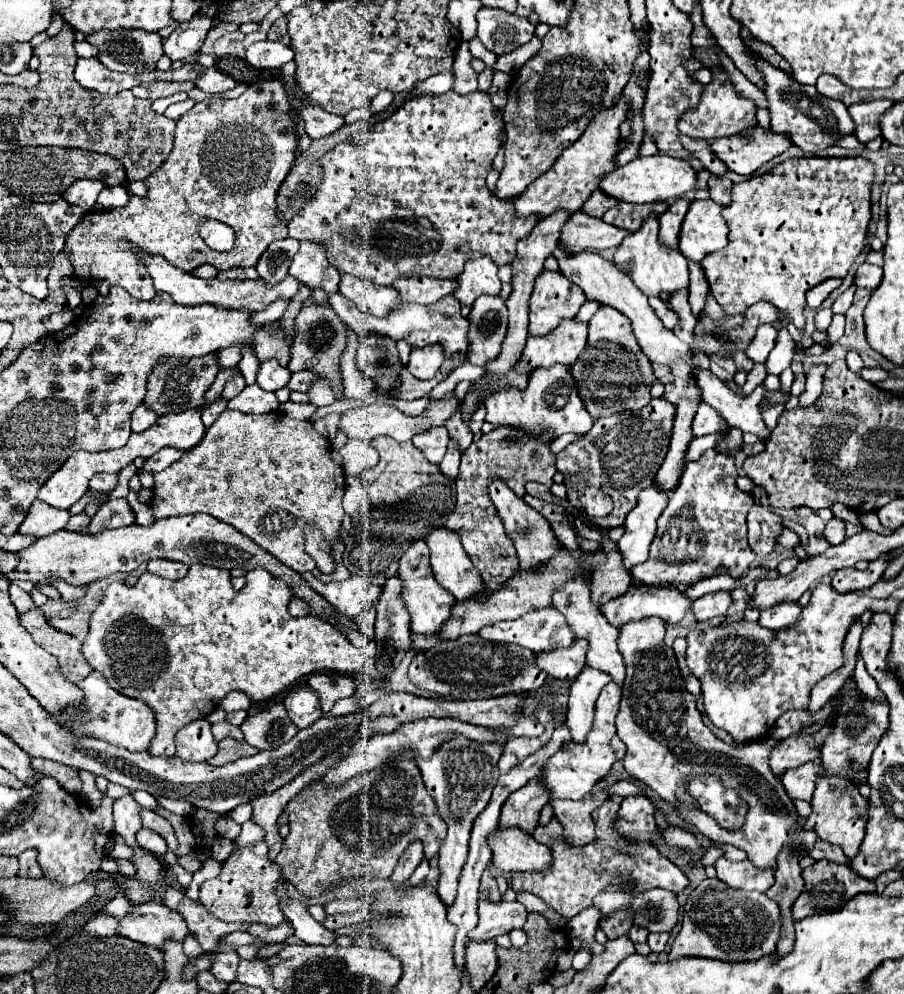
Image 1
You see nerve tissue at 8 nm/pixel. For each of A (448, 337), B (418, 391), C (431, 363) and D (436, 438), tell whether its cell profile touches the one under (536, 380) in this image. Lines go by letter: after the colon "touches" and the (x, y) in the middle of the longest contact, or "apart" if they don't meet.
A: apart
B: apart
C: apart
D: apart

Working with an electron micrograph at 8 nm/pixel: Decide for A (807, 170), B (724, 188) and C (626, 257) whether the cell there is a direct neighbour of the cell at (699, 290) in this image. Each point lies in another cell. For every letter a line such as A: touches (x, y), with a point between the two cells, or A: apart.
A: touches (706, 278)
B: apart
C: touches (688, 275)

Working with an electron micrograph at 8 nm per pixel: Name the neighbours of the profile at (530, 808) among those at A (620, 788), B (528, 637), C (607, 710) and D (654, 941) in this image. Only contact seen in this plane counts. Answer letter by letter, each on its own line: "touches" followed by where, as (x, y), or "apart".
A: apart
B: apart
C: touches (544, 787)
D: apart

